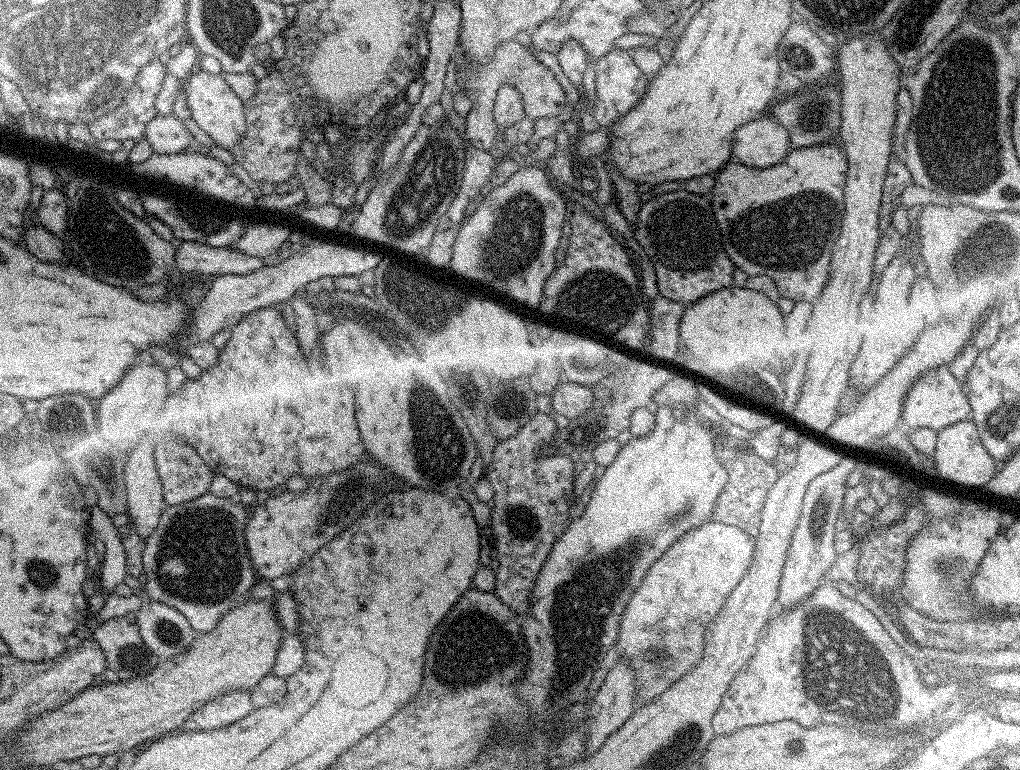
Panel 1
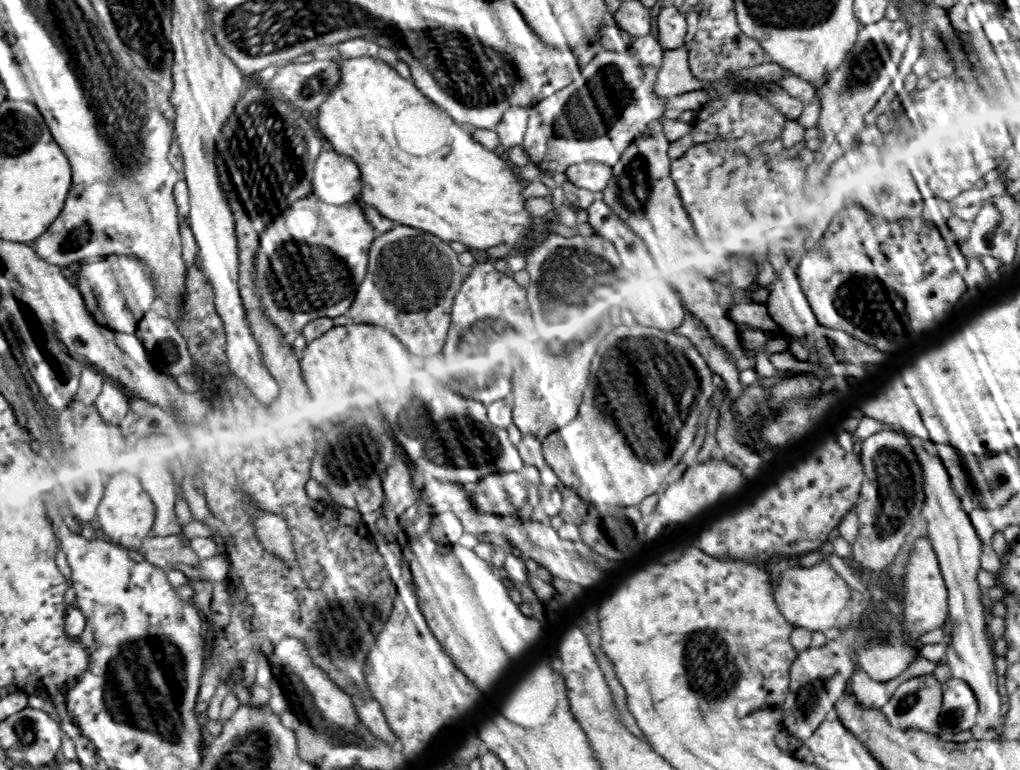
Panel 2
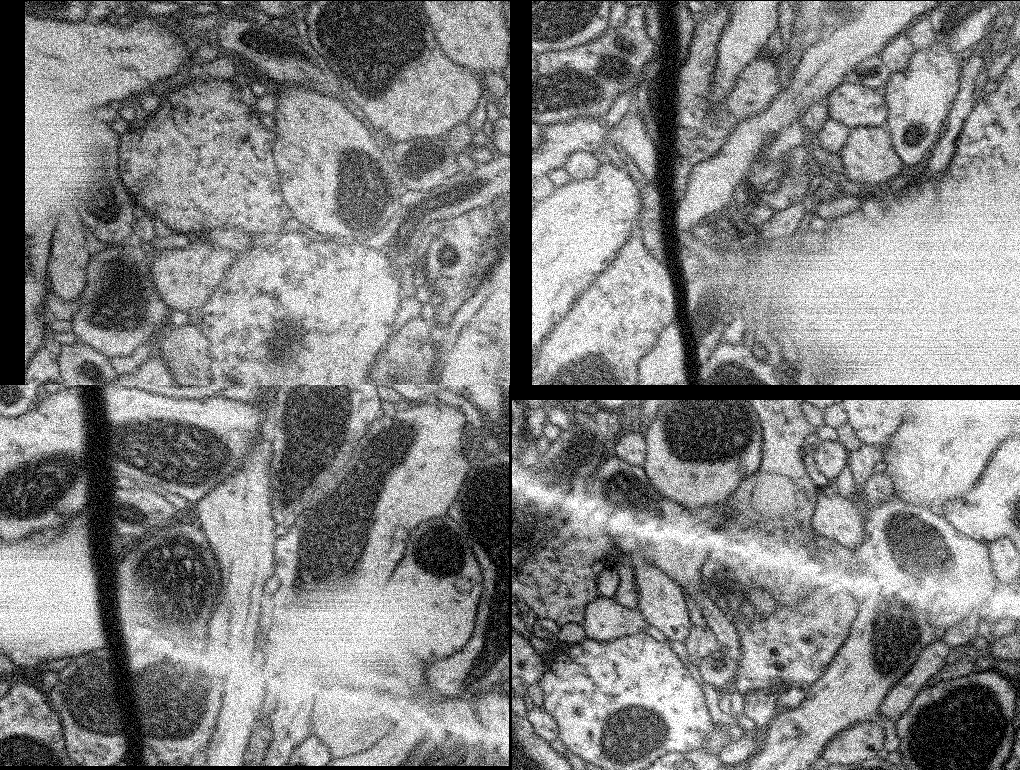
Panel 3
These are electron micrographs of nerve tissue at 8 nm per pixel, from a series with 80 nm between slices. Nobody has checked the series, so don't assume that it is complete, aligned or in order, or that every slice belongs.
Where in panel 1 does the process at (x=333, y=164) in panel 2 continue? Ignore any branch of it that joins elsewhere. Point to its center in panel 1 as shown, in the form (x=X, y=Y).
(x=762, y=142)

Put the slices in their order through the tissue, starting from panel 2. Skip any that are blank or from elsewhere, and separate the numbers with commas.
2, 3, 1

